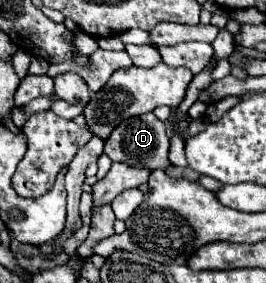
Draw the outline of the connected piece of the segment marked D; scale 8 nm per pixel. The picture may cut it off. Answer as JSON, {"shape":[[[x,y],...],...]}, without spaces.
{"shape":[[[147,112],[147,114],[141,114],[141,116],[133,116],[129,120],[123,120],[111,132],[111,136],[105,140],[105,150],[103,152],[113,162],[125,162],[125,164],[143,166],[143,168],[149,168],[149,170],[155,170],[155,168],[165,170],[171,164],[169,158],[167,158],[167,154],[169,154],[167,128],[153,112]]]}

